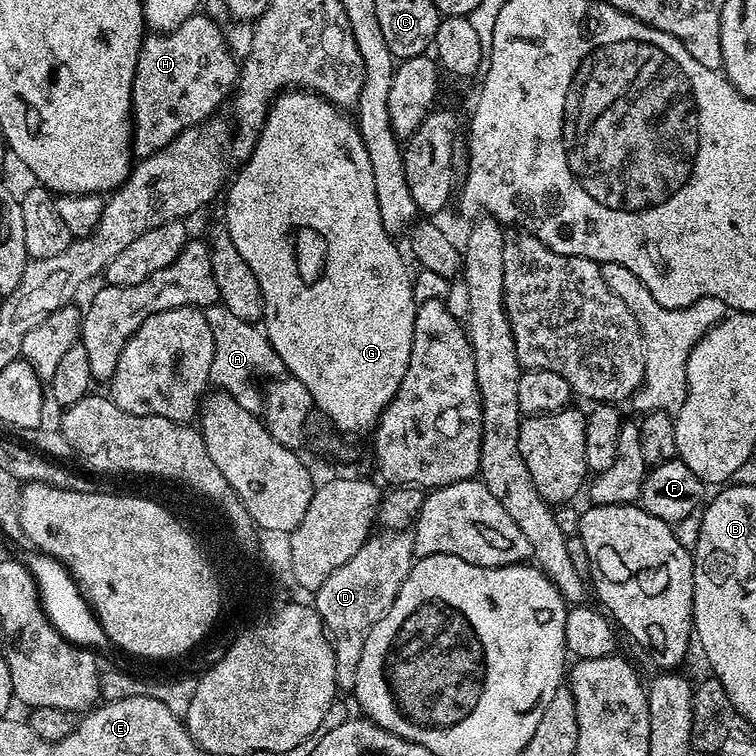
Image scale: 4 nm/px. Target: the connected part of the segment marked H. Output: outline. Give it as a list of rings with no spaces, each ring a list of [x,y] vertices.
[[[205,14],[186,18],[173,32],[145,35],[140,45],[132,83],[132,151],[137,157],[152,156],[180,132],[195,128],[217,115],[220,103],[231,97],[238,79],[238,61],[227,48],[224,28]]]

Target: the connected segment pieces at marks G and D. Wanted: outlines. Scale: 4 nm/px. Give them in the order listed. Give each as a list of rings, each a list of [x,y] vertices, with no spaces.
[[[284,90],[277,96],[280,97],[267,109],[252,156],[244,161],[242,167],[235,173],[234,179],[227,185],[228,201],[224,204],[224,220],[228,223],[225,224],[226,231],[230,234],[238,254],[246,258],[246,266],[250,266],[250,270],[254,272],[254,278],[258,280],[258,290],[262,294],[264,303],[262,331],[274,346],[278,358],[282,358],[291,379],[302,382],[302,386],[310,390],[313,405],[319,411],[326,413],[333,429],[344,434],[347,434],[346,432],[371,433],[375,429],[376,421],[394,398],[406,374],[406,366],[410,362],[414,318],[418,307],[412,293],[414,276],[411,271],[408,273],[408,268],[404,265],[395,242],[392,241],[395,239],[386,230],[386,226],[382,226],[382,214],[378,210],[378,194],[374,194],[374,169],[370,167],[370,154],[366,154],[366,146],[362,146],[362,138],[356,128],[355,119],[314,92]]]
[[[384,530],[380,534],[381,536],[379,534],[369,536],[362,550],[358,550],[358,554],[354,554],[354,558],[346,562],[346,566],[338,566],[338,570],[334,570],[334,574],[330,574],[330,578],[326,578],[326,582],[322,582],[322,586],[314,592],[316,596],[314,607],[322,618],[328,639],[332,642],[332,657],[336,663],[336,683],[341,689],[351,689],[355,685],[358,658],[362,658],[362,646],[366,642],[366,634],[372,629],[374,622],[378,622],[378,618],[382,618],[382,614],[390,610],[406,574],[410,574],[413,563],[417,559],[411,531]]]

